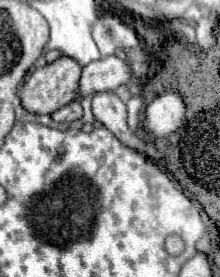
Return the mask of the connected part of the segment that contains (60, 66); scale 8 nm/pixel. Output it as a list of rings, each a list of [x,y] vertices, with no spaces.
[[[69,56],[37,68],[21,88],[21,106],[29,114],[53,114],[61,106],[77,100],[79,76],[81,66]]]

